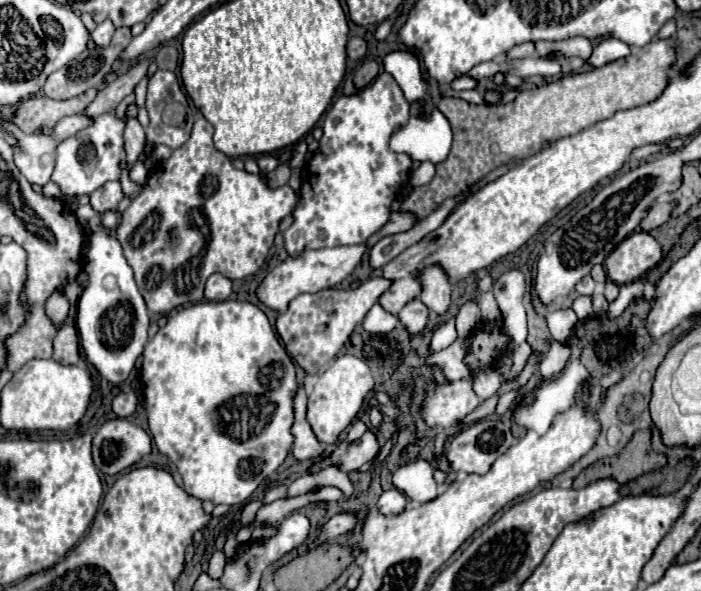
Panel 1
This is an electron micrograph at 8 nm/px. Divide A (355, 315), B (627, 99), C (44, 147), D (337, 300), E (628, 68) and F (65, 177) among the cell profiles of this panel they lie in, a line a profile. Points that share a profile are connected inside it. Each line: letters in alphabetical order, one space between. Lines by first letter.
A D
B E
C
F

